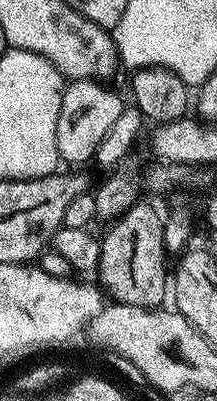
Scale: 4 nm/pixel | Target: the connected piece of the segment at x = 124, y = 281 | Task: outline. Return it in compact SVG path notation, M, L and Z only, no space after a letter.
M137 202L109 227L110 233L102 236L102 256L98 260L97 279L102 279L100 288L116 304L127 304L133 308L158 310L163 307L162 299L168 296L168 268L164 220L150 204Z

